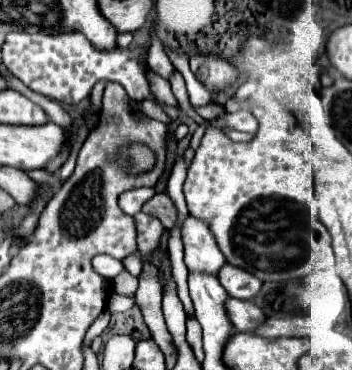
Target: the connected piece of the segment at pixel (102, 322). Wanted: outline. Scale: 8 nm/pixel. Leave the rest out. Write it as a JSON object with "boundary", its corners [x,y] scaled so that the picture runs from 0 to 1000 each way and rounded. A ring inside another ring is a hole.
{"boundary":[[[298,835],[253,884],[239,911],[236,927],[244,935],[259,935],[264,914],[281,908],[293,897],[293,892],[298,892],[307,884],[310,868],[313,846],[307,838]]]}

